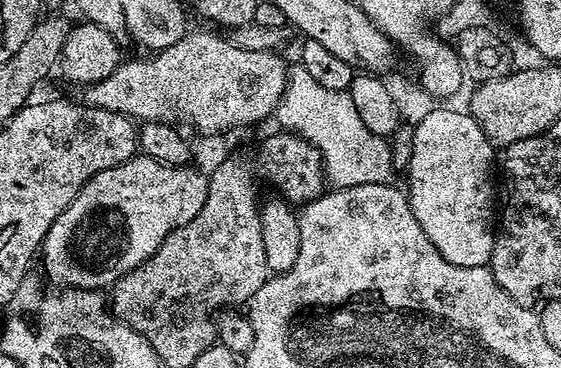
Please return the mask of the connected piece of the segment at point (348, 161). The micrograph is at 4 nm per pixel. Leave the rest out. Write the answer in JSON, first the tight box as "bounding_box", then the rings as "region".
{"bounding_box":[273,66,397,188],"region":[[[301,66],[288,71],[287,89],[279,107],[273,113],[279,119],[278,127],[284,132],[293,132],[307,140],[321,154],[323,174],[328,185],[335,188],[389,184],[397,176],[391,161],[391,145],[386,139],[366,129],[365,122],[353,107],[350,91],[325,90]]]}

